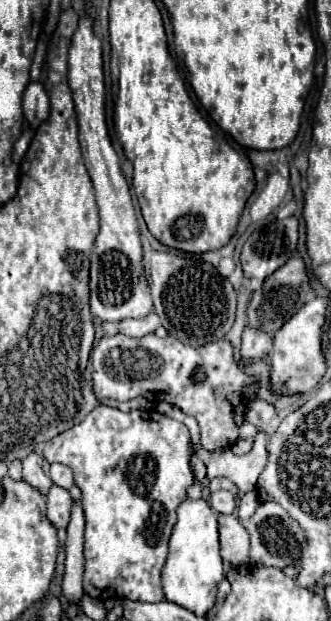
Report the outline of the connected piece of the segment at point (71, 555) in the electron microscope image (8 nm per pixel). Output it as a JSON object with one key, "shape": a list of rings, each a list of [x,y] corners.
{"shape":[[[81,501],[73,505],[71,521],[67,527],[67,545],[65,545],[65,577],[63,577],[63,595],[69,603],[81,603],[83,597],[83,527],[85,517]]]}

